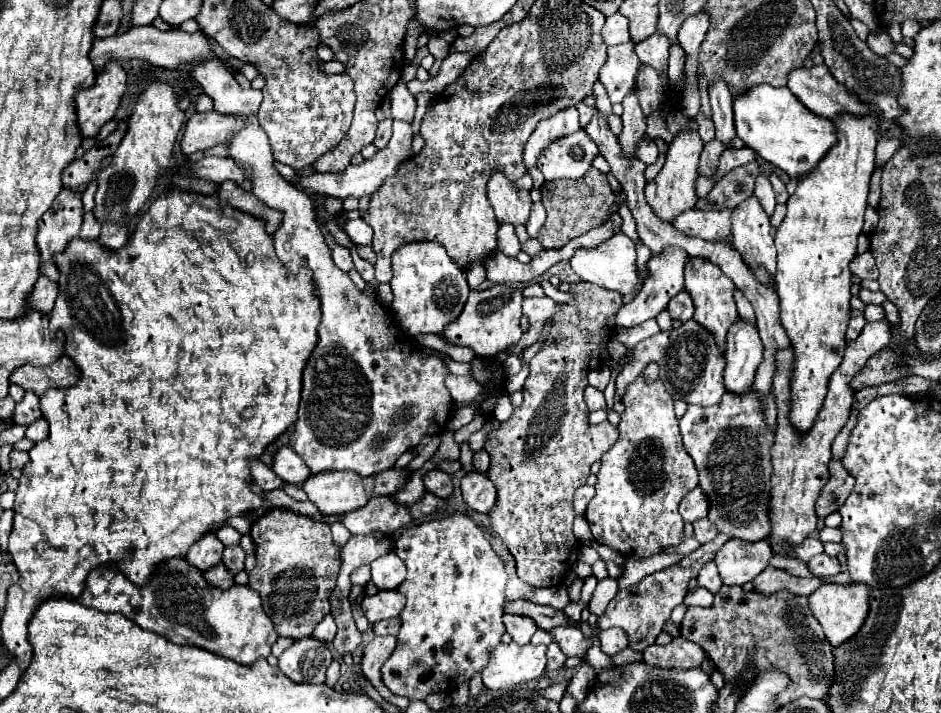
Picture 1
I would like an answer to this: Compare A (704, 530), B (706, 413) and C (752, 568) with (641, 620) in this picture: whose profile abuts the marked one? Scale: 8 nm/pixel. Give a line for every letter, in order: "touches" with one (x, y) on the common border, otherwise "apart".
A: touches (710, 540)
B: touches (726, 534)
C: touches (720, 547)

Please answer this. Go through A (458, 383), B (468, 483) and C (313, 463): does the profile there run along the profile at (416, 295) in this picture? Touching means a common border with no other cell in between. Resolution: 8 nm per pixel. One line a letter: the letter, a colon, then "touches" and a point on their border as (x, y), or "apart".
A: apart
B: apart
C: touches (397, 325)

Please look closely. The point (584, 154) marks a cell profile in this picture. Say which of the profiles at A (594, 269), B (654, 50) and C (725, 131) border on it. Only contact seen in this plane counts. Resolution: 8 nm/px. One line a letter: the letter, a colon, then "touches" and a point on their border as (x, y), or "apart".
A: apart
B: apart
C: apart

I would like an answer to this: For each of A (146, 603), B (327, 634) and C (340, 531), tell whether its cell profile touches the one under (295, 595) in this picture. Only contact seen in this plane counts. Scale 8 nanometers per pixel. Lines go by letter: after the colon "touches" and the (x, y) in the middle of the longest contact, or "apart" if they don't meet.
A: touches (264, 609)
B: touches (318, 623)
C: touches (332, 538)

